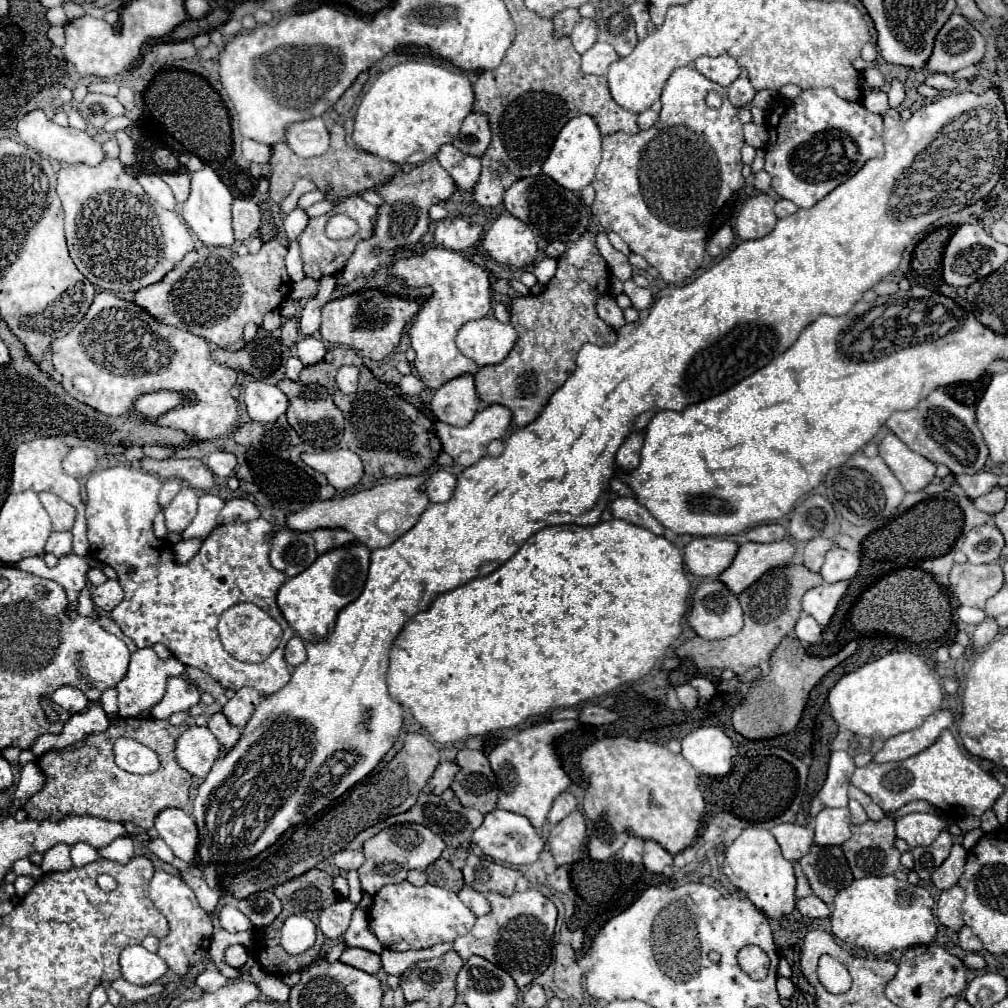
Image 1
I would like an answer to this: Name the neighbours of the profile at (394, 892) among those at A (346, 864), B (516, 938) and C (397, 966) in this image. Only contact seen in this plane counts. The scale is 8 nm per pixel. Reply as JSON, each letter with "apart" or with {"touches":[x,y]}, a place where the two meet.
{"A":"apart","B":{"touches":[465,933]},"C":{"touches":[417,948]}}

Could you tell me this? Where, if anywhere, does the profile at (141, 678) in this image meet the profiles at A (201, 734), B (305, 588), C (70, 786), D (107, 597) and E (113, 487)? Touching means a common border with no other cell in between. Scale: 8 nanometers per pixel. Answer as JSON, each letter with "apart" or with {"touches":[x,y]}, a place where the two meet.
{"A":"apart","B":"apart","C":{"touches":[130,717]},"D":"apart","E":{"touches":[178,659]}}

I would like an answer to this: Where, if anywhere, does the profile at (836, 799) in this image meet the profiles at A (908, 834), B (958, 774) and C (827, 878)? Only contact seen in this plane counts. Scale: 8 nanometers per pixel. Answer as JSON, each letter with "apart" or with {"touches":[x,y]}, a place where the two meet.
{"A":"apart","B":{"touches":[851,776]},"C":"apart"}

